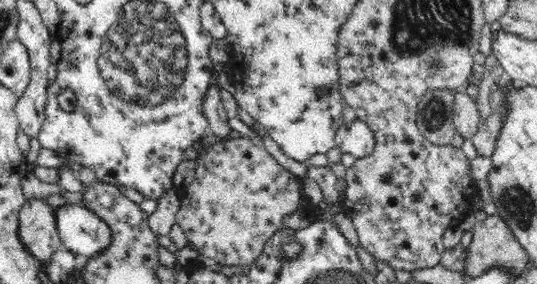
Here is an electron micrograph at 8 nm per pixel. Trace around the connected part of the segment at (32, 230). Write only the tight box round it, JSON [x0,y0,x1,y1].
[18,199,63,265]

